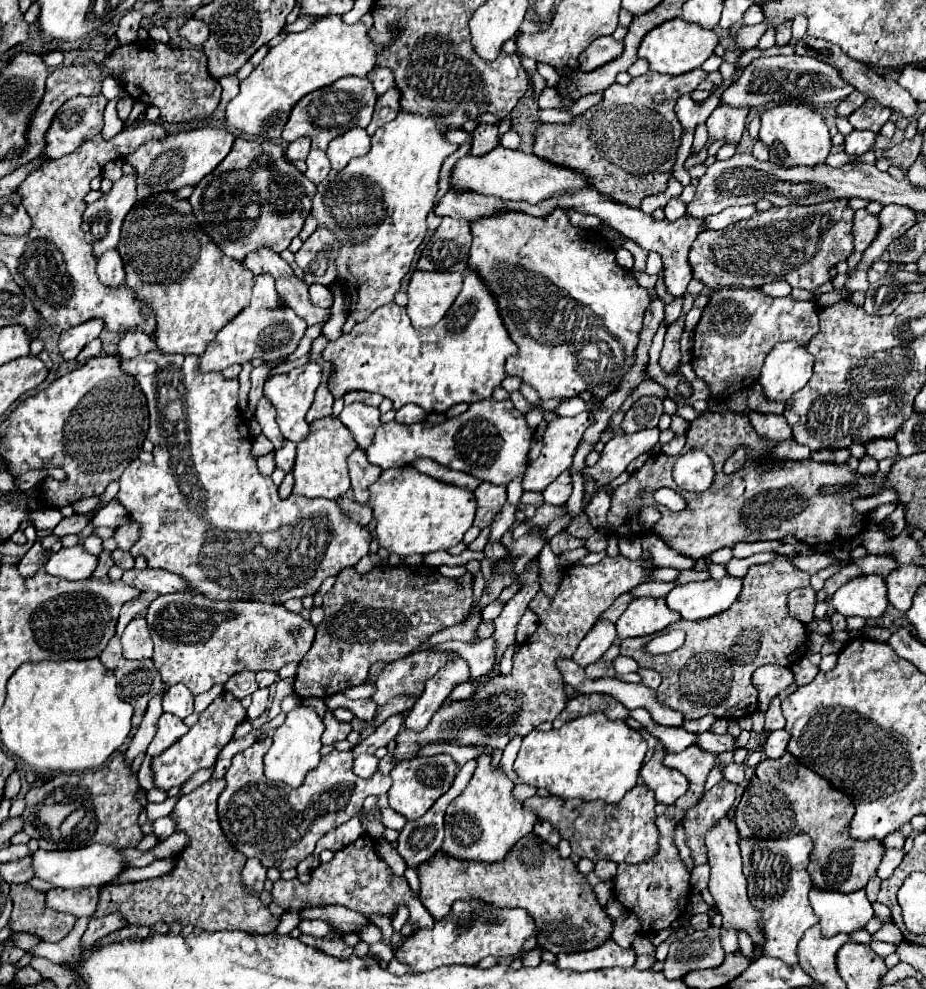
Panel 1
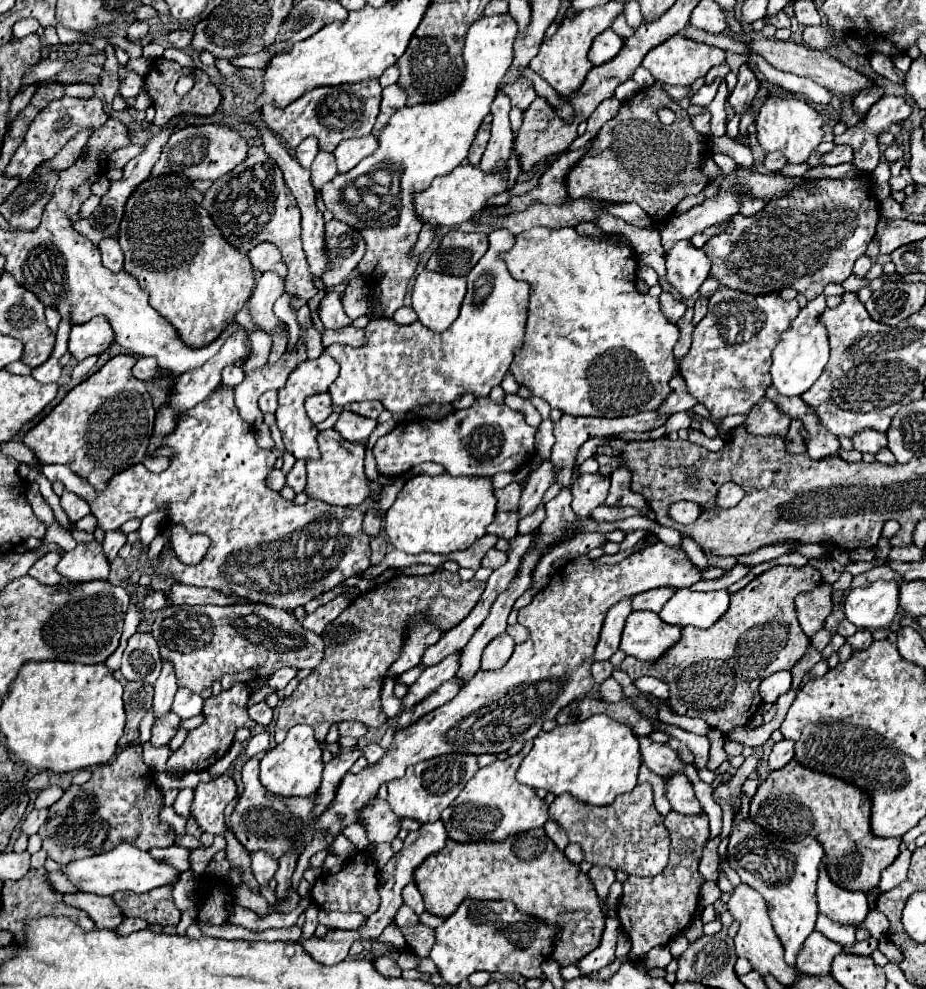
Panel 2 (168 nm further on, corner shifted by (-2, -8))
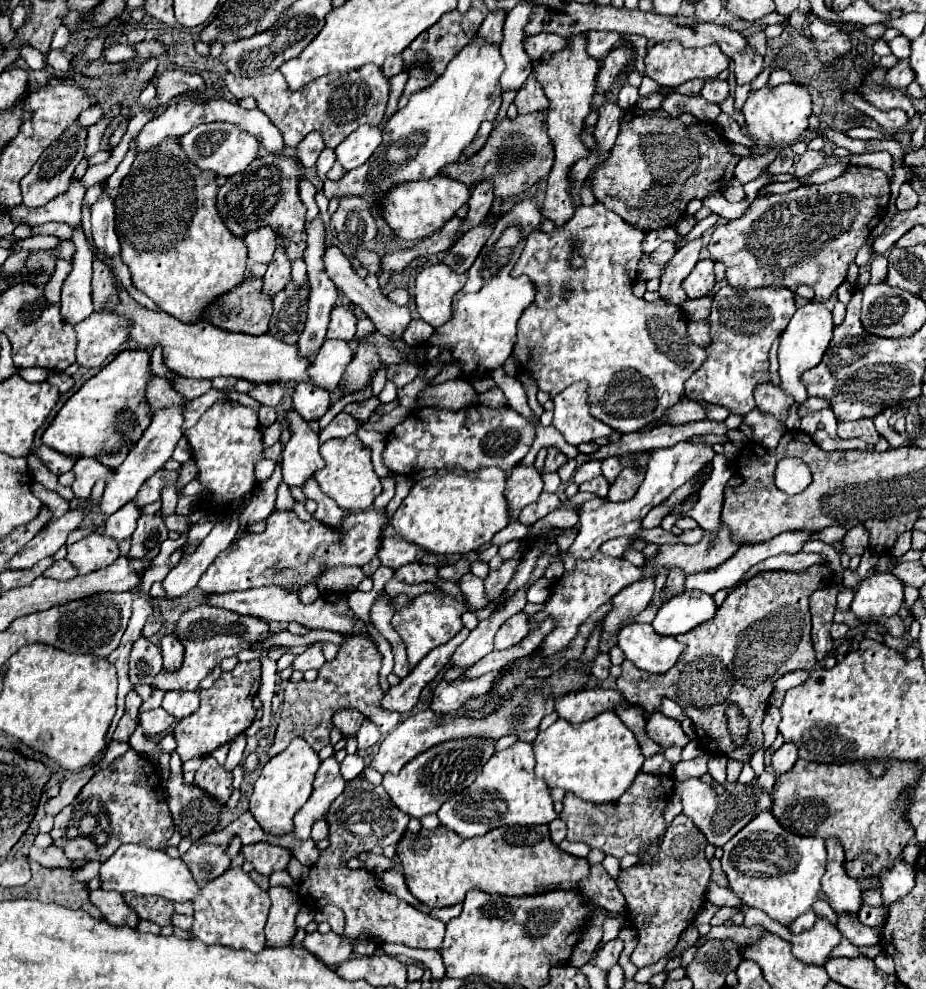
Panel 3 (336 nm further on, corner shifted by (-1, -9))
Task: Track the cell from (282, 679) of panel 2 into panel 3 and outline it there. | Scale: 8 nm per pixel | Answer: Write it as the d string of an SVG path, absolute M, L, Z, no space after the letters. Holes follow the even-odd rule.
M316 642L316 644L308 646L308 650L306 650L304 654L296 656L296 660L294 660L292 666L294 666L294 670L306 672L306 670L310 670L310 668L318 670L324 662L326 662L326 658L324 658L324 654L322 654L322 644Z

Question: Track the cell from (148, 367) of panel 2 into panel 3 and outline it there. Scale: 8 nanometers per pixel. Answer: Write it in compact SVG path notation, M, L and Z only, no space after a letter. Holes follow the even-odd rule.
M154 378L148 384L146 398L148 398L152 412L156 412L156 408L168 408L168 404L180 404L180 398L184 398L184 396L174 392L166 378Z

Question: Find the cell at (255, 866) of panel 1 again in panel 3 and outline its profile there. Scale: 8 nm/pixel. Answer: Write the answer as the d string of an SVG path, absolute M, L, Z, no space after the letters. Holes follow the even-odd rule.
M258 842L258 844L248 844L242 848L244 856L248 862L254 864L254 870L270 876L276 870L286 870L290 858L292 858L292 850L282 848L282 846L272 846L266 842Z

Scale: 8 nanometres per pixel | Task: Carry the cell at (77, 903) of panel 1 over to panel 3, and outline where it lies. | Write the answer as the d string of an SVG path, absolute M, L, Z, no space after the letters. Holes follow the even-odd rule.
M94 890L90 892L90 900L94 906L100 908L104 914L104 920L108 920L114 926L130 926L136 928L140 918L136 912L124 902L120 892L108 892L108 890Z

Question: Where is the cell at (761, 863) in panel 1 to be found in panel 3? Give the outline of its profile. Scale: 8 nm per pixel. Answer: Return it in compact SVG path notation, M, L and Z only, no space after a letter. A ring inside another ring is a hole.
M766 810L724 844L722 850L722 868L728 876L730 890L746 906L766 912L782 926L790 926L792 920L808 912L816 902L820 878L824 876L826 866L826 848L822 838L796 836L782 828Z

